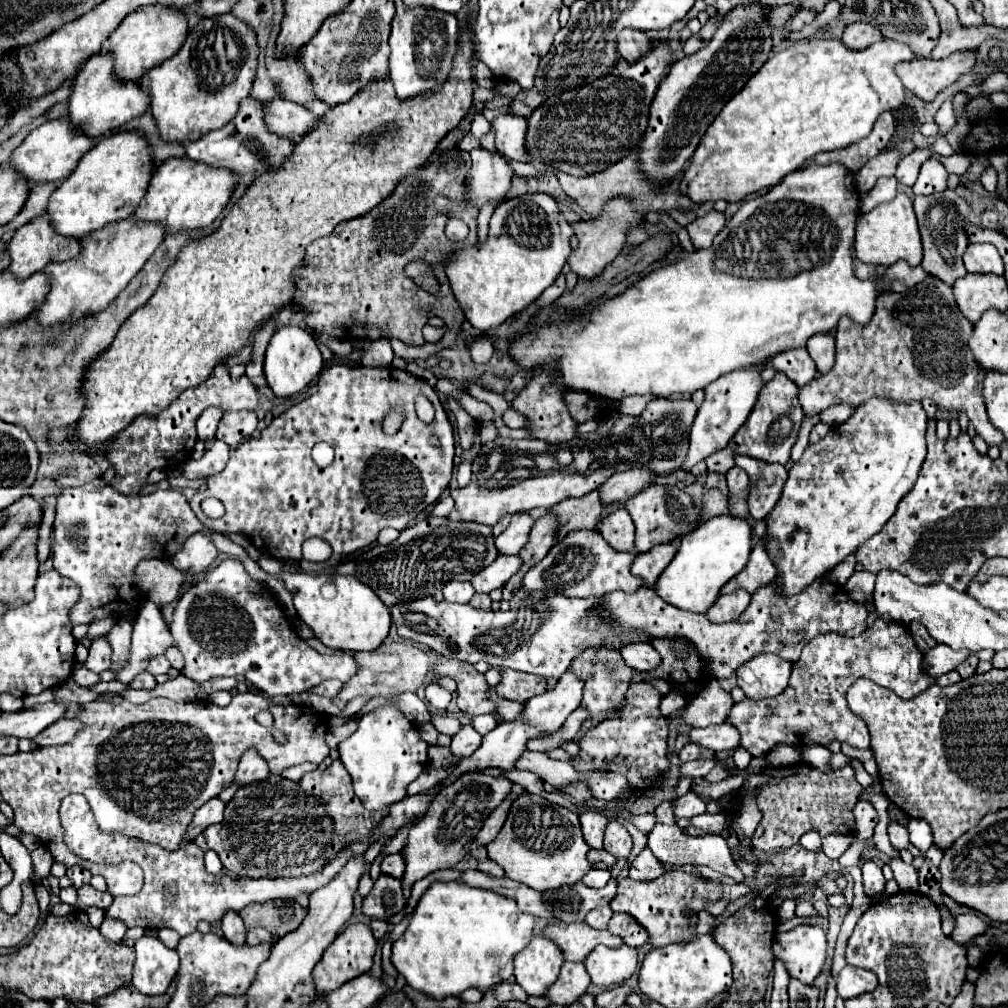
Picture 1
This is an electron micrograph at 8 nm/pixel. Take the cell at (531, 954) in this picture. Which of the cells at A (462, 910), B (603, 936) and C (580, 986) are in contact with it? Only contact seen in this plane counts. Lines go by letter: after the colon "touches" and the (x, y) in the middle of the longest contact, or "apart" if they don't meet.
A: touches (520, 951)
B: touches (554, 943)
C: touches (555, 979)

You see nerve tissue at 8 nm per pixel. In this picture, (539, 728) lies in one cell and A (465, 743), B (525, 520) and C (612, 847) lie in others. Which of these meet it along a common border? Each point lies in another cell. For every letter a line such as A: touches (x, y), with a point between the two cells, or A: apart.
A: touches (477, 749)
B: apart
C: apart

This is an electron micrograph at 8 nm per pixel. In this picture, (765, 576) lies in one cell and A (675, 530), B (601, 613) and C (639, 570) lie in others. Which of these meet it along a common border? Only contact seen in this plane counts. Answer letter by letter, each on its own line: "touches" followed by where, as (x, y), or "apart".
A: apart
B: touches (763, 585)
C: apart

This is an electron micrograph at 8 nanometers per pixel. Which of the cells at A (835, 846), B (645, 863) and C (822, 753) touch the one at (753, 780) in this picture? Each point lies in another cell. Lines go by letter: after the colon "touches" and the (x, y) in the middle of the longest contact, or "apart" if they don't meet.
A: touches (838, 833)
B: apart
C: touches (812, 766)

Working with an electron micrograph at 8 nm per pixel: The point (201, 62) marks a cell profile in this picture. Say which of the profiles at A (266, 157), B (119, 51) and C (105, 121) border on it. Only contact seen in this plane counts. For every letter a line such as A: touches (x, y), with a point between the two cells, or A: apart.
A: touches (219, 127)
B: touches (167, 59)
C: touches (146, 93)

